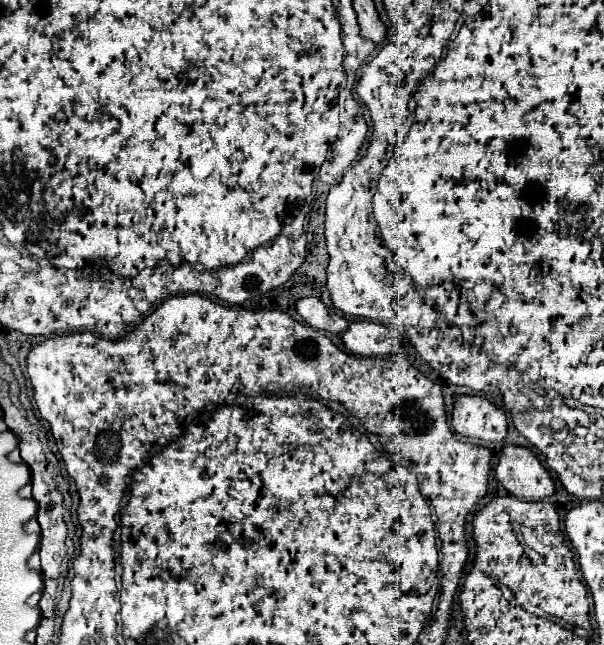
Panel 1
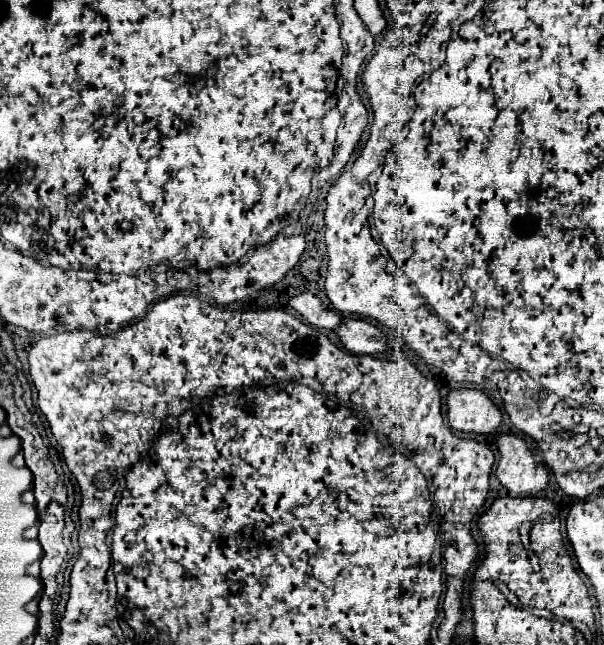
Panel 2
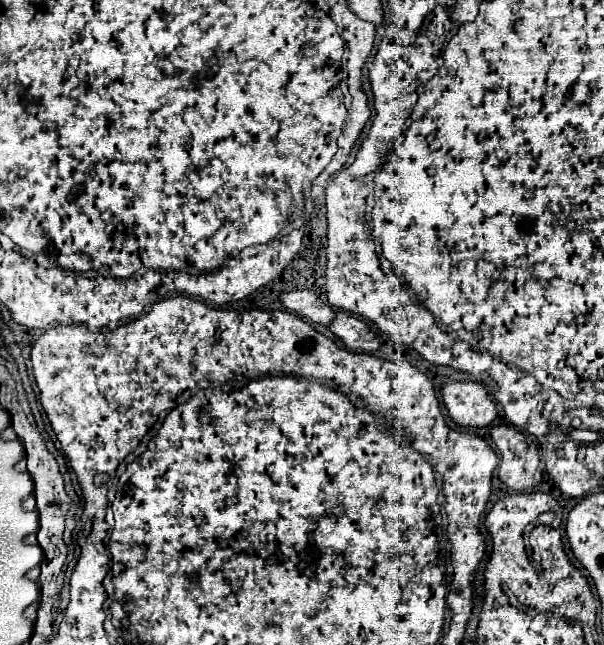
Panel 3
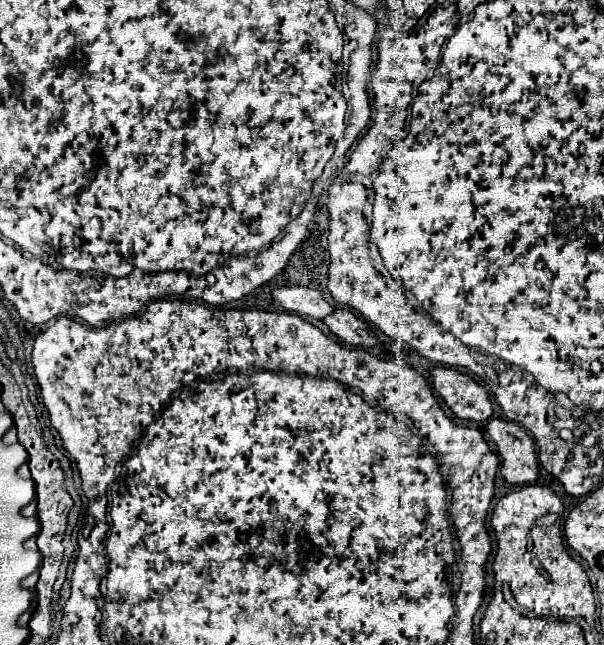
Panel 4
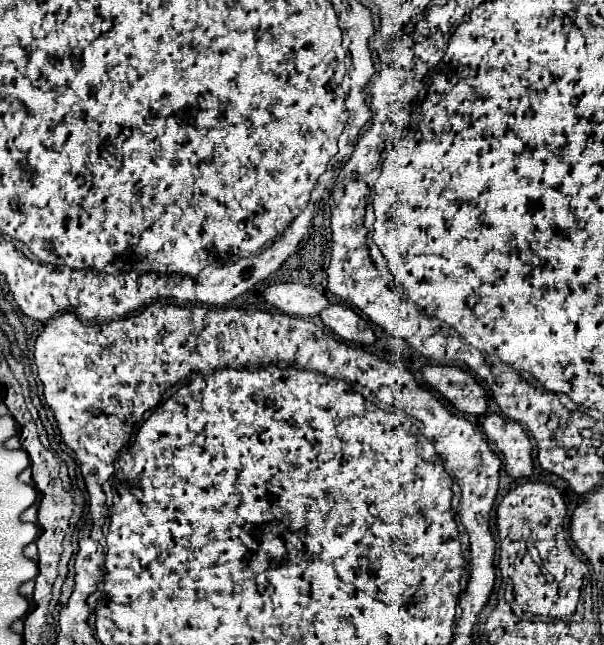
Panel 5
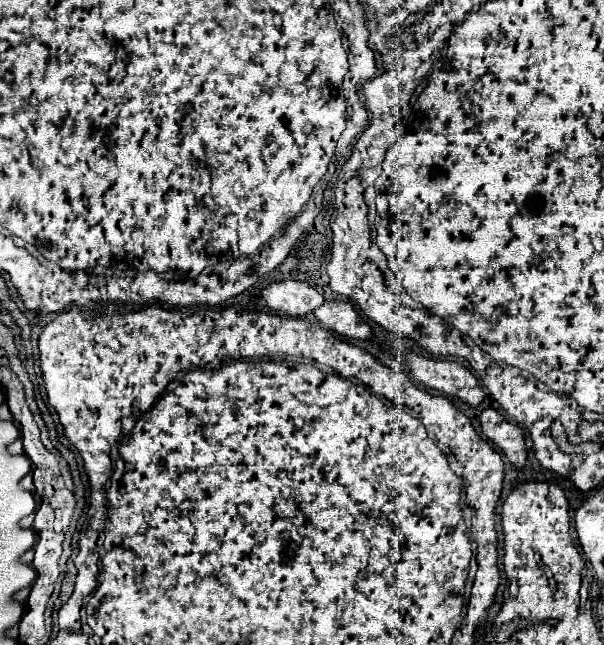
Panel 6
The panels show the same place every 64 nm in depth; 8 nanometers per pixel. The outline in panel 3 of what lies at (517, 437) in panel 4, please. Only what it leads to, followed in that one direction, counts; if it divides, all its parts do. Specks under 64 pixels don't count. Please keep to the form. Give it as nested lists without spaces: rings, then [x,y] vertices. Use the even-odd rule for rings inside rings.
[[[504,424],[492,426],[490,436],[500,452],[500,480],[518,492],[534,490],[542,482],[542,464],[534,440]]]

